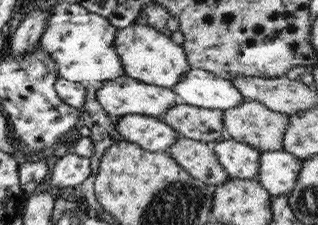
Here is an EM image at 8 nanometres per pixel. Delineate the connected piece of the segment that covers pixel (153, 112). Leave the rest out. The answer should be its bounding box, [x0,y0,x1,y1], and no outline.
[97,75,179,118]

